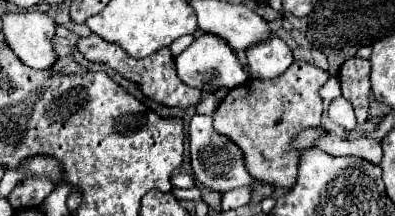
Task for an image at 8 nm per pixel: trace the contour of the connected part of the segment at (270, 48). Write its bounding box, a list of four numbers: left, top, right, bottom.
[247,36,293,82]

